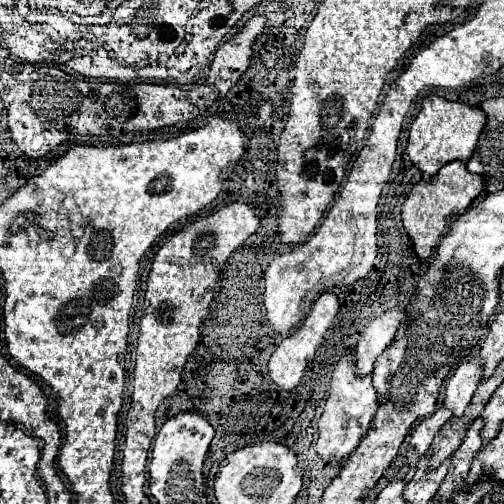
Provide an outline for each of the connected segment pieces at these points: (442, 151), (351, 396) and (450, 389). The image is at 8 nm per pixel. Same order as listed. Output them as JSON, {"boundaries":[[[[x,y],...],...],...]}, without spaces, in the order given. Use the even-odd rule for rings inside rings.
{"boundaries":[[[[426,96],[422,100],[420,114],[416,116],[416,120],[410,126],[406,152],[418,170],[432,176],[444,164],[448,164],[452,160],[466,162],[476,148],[476,140],[478,140],[484,124],[486,124],[486,114],[476,106],[450,102],[450,100],[444,100],[438,96]]],[[[346,354],[344,358],[340,358],[340,362],[336,364],[336,368],[332,372],[330,396],[326,400],[324,412],[318,422],[320,436],[318,436],[316,452],[326,464],[344,462],[360,446],[360,440],[368,432],[372,416],[376,414],[376,408],[378,408],[376,400],[378,400],[378,396],[376,396],[376,390],[372,388],[372,378],[364,376],[364,380],[362,380],[354,374],[354,356]]],[[[470,358],[470,360],[462,362],[456,368],[456,372],[450,376],[450,380],[446,384],[444,408],[448,408],[452,412],[452,416],[464,414],[480,378],[482,378],[482,370],[480,370],[478,358]]]]}

